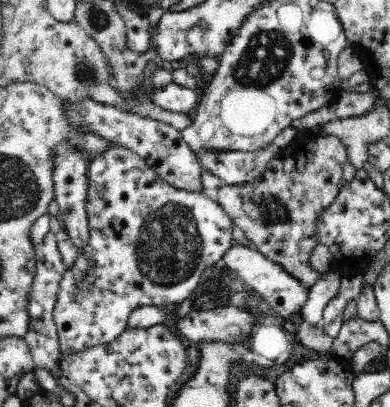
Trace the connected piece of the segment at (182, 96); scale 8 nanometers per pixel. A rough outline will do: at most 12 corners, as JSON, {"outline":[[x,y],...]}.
{"outline":[[171,82],[154,88],[153,103],[163,110],[187,114],[201,94]]}

